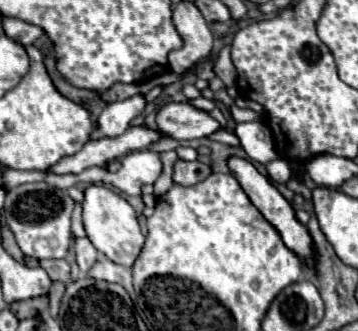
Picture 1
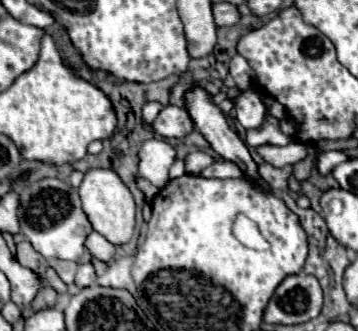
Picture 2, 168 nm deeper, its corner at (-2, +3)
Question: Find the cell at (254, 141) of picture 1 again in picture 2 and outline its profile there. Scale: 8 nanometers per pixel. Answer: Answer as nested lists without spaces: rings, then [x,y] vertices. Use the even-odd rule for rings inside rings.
[[[253,89],[241,93],[241,97],[235,101],[235,111],[237,111],[237,121],[245,129],[259,129],[265,117],[265,105]]]

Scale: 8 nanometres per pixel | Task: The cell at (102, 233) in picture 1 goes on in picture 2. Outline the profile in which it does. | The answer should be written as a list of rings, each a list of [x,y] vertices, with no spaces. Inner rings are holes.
[[[89,169],[77,191],[83,201],[83,211],[87,213],[97,233],[101,233],[113,245],[123,245],[131,239],[135,227],[135,201],[127,185],[119,179],[119,175],[113,169]]]

